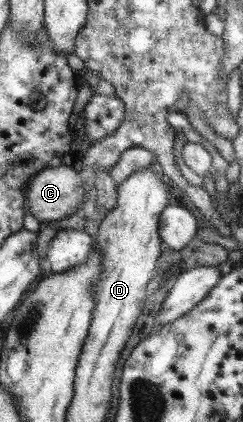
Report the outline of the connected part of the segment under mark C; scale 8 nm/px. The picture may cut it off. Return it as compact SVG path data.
M68 161L57 168L44 167L29 179L24 197L25 208L38 223L52 223L53 220L61 220L78 212L79 203L85 196L83 178L71 168Z

